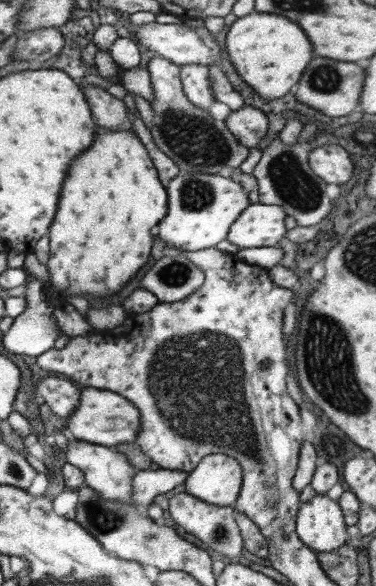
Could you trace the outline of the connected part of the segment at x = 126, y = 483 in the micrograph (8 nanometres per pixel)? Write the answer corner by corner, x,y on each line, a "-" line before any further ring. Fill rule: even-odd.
69,439
67,445
66,460
80,468
86,474
86,486
90,486
101,498
107,500
116,500
126,504
132,502
132,478
135,476
137,469
128,461
128,458
112,447
99,446
77,440

